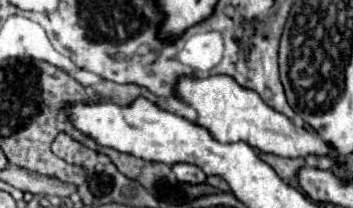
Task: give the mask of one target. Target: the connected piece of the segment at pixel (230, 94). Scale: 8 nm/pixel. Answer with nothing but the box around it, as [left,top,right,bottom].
[175,74,331,158]

